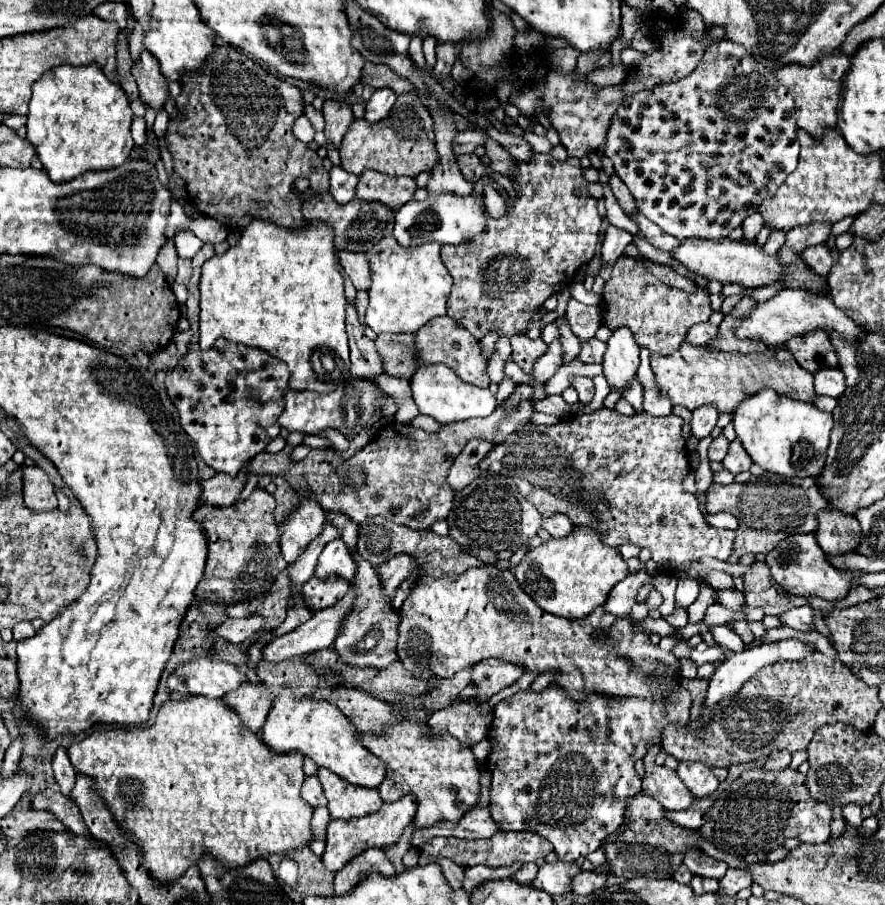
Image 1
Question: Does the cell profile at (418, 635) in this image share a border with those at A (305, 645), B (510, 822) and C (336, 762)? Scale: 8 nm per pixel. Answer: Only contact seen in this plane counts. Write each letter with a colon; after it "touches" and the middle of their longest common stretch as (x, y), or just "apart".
A: apart
B: touches (611, 697)
C: apart

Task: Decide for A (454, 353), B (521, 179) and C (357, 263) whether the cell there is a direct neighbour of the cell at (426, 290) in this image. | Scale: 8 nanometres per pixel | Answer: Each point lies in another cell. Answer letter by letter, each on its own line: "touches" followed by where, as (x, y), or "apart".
A: touches (428, 321)
B: touches (450, 276)
C: touches (369, 269)

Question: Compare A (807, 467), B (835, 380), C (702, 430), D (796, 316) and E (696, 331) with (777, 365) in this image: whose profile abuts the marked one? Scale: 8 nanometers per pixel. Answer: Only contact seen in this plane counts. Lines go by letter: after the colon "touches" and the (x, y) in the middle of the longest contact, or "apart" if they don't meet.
A: touches (776, 394)
B: touches (813, 384)
C: touches (708, 404)
D: touches (776, 346)
E: touches (694, 344)

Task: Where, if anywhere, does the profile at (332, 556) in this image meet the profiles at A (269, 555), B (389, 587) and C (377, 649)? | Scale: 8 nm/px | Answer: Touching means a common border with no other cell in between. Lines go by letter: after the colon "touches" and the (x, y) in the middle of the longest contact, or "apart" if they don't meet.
A: apart
B: apart
C: touches (356, 566)

